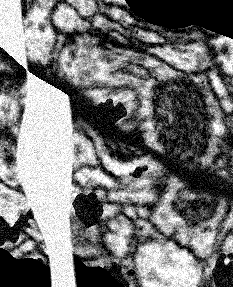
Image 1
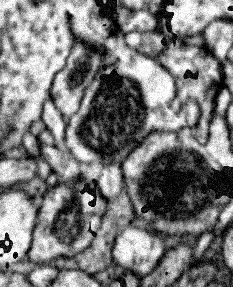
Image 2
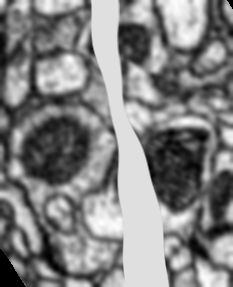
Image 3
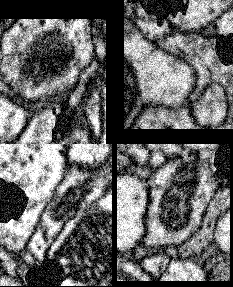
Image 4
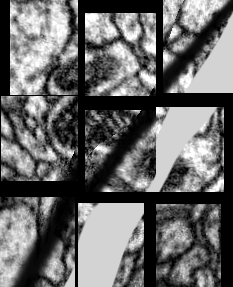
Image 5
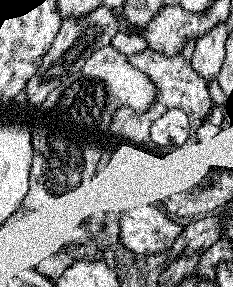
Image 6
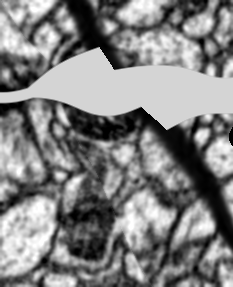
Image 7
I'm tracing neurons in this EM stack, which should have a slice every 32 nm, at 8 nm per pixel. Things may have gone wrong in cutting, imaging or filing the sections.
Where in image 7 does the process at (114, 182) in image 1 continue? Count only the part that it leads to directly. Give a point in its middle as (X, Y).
(46, 42)

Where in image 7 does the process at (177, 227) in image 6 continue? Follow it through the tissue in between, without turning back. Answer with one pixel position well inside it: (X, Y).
(139, 224)

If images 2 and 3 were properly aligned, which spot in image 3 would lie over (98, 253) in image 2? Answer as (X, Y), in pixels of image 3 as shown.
(63, 39)

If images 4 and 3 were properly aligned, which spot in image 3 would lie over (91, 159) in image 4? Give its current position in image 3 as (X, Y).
(222, 248)

